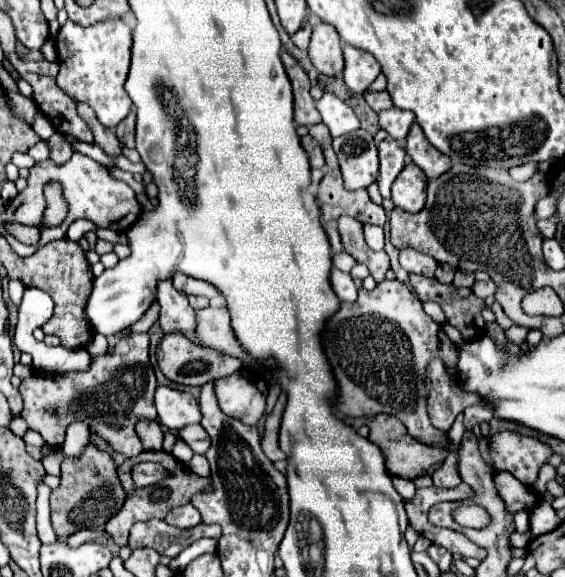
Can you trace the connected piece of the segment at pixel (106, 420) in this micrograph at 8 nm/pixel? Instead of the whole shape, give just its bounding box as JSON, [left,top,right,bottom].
[20,333,156,457]

